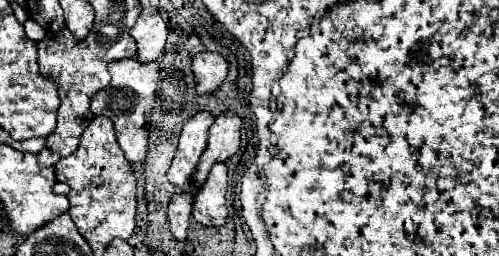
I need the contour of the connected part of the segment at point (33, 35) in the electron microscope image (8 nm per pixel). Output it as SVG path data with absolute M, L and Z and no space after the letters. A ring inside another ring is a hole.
M28 18L28 20L24 22L24 28L26 28L26 36L28 36L30 40L34 40L34 42L40 42L42 36L46 36L46 30L44 30L40 24L36 24L32 18Z

